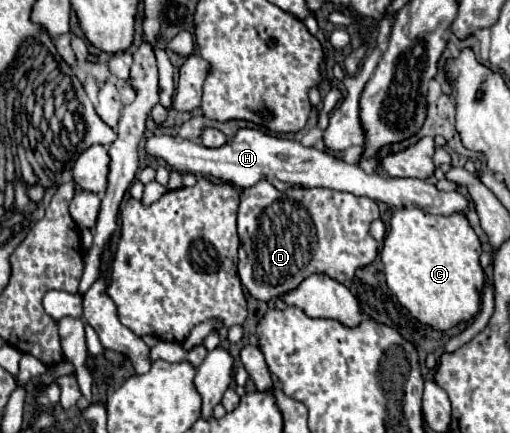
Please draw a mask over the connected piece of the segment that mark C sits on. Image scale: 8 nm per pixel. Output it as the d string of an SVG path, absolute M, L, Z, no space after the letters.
M415 207L397 209L391 215L389 229L381 247L381 261L387 279L387 287L399 299L399 303L409 309L409 313L433 327L433 329L451 329L463 319L471 319L481 309L481 289L485 283L483 269L479 265L481 243L475 231L469 227L465 215L431 215Z

